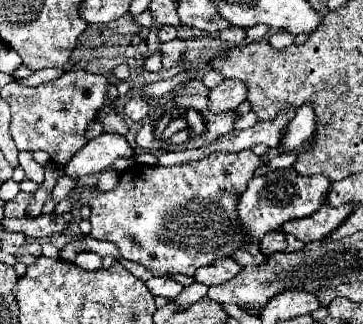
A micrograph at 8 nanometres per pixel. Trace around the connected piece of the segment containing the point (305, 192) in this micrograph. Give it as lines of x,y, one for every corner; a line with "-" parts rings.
284,169
270,171
266,175
256,175
254,179
250,179
246,191
238,199
238,219
240,219
240,225
244,229
246,241
238,251
234,251
232,259
238,265
264,263
266,257
258,249
262,233
276,231
280,225
284,225
292,219
308,217
314,211
318,211
324,203
328,187
330,187
330,179
326,179
324,175
304,177
304,175
298,175
296,171
284,171

